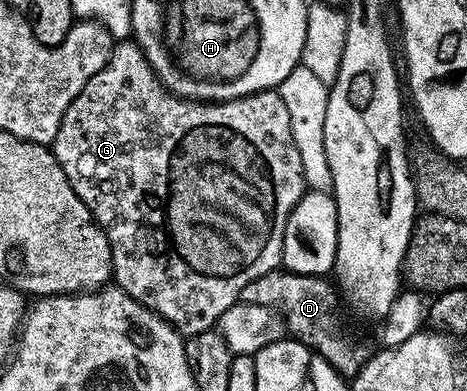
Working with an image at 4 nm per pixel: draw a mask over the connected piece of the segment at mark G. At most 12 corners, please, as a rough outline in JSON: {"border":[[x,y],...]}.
{"border":[[133,40],[51,149],[116,289],[183,336],[282,265],[276,89],[179,98]]}

